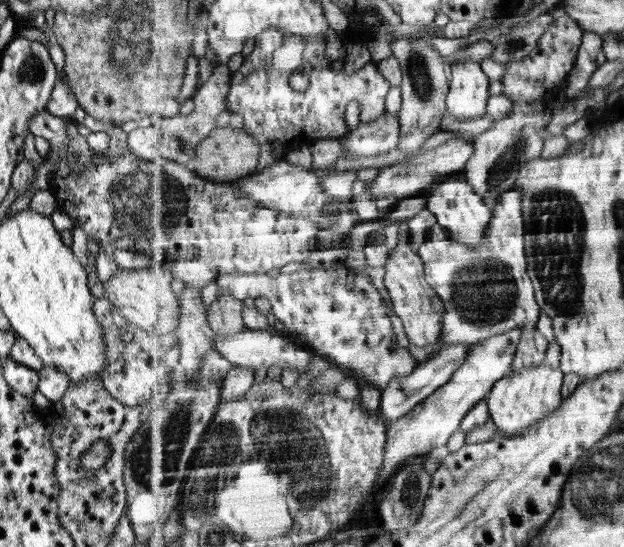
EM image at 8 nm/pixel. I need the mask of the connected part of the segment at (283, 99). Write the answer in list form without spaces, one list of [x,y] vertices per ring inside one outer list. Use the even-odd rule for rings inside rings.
[[[276,26],[260,33],[254,41],[254,49],[245,57],[242,67],[233,73],[230,94],[227,97],[227,109],[243,116],[244,129],[261,145],[262,153],[255,173],[262,173],[279,159],[285,159],[288,152],[296,147],[311,146],[317,140],[329,137],[339,139],[347,134],[349,125],[346,121],[346,105],[350,101],[356,101],[361,107],[361,123],[374,122],[386,114],[386,95],[390,91],[391,83],[372,61],[352,74],[342,69],[334,71],[332,61],[326,57],[328,47],[322,40],[312,36],[280,33]],[[294,73],[309,76],[309,86],[303,93],[296,93],[290,87],[290,79]],[[276,143],[279,143],[282,157],[274,151]]]

